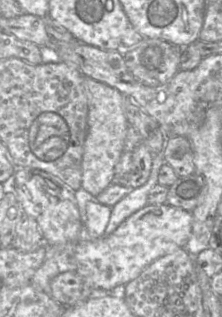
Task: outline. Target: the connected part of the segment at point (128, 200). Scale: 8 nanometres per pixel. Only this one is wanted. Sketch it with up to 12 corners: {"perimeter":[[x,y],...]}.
{"perimeter":[[163,152],[153,155],[147,182],[133,189],[111,208],[104,236],[148,205],[158,184]]}

